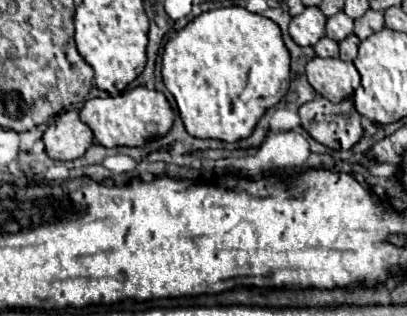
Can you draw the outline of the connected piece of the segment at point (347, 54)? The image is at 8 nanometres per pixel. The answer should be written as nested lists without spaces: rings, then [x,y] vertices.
[[[350,34],[348,38],[344,38],[340,42],[340,60],[352,62],[356,58],[356,54],[358,54],[358,44],[360,44],[360,40],[354,34]]]

